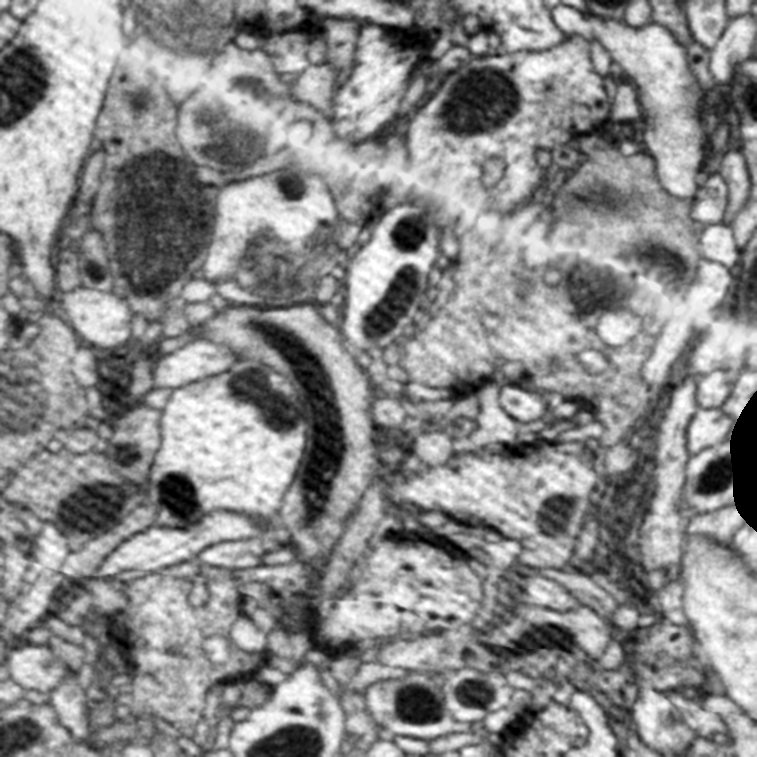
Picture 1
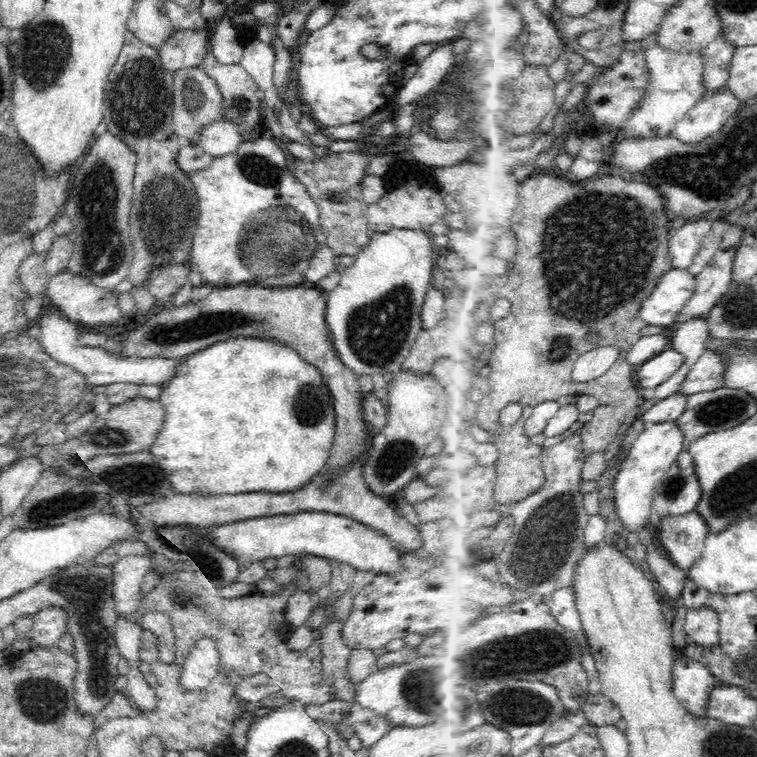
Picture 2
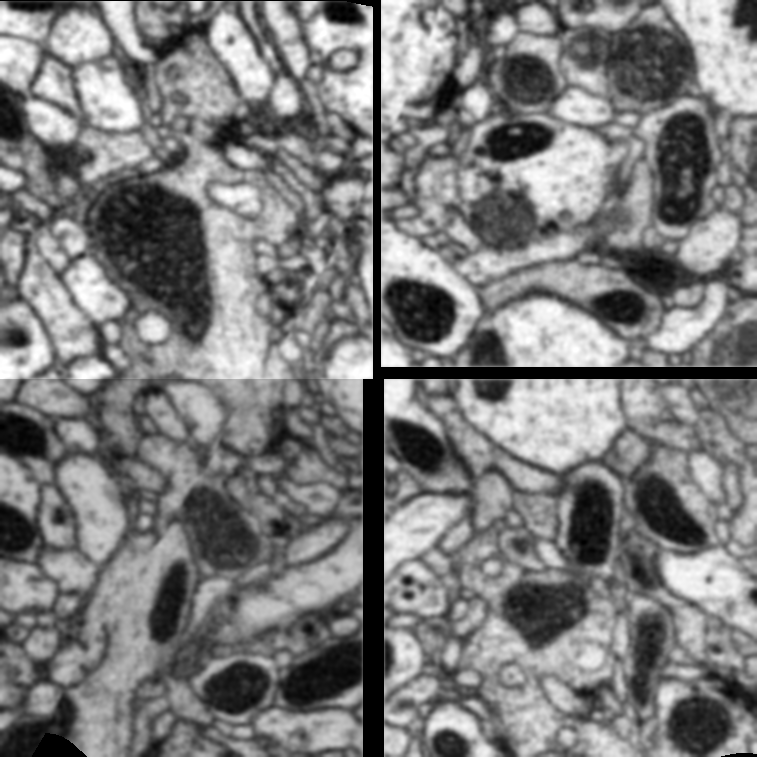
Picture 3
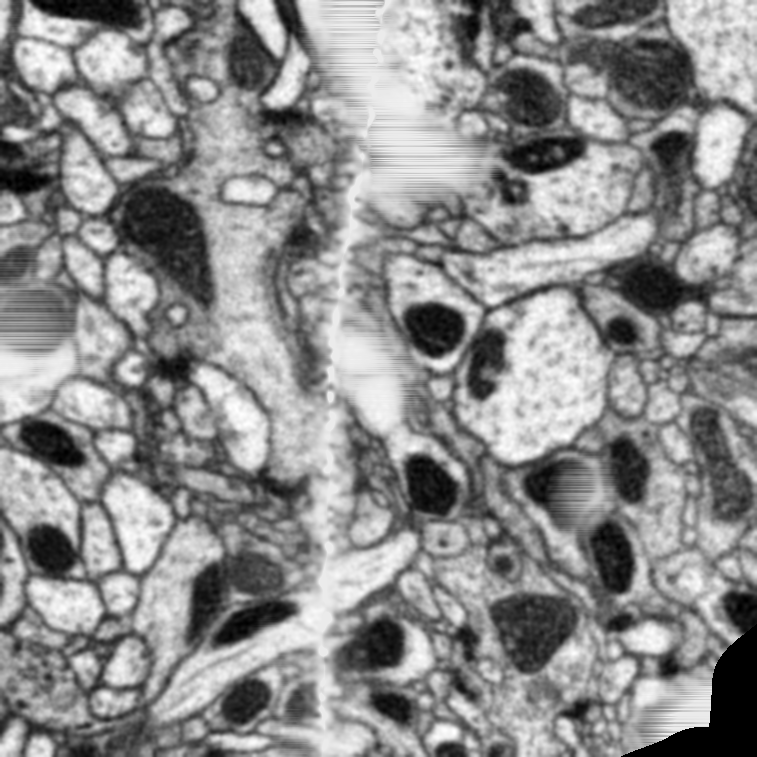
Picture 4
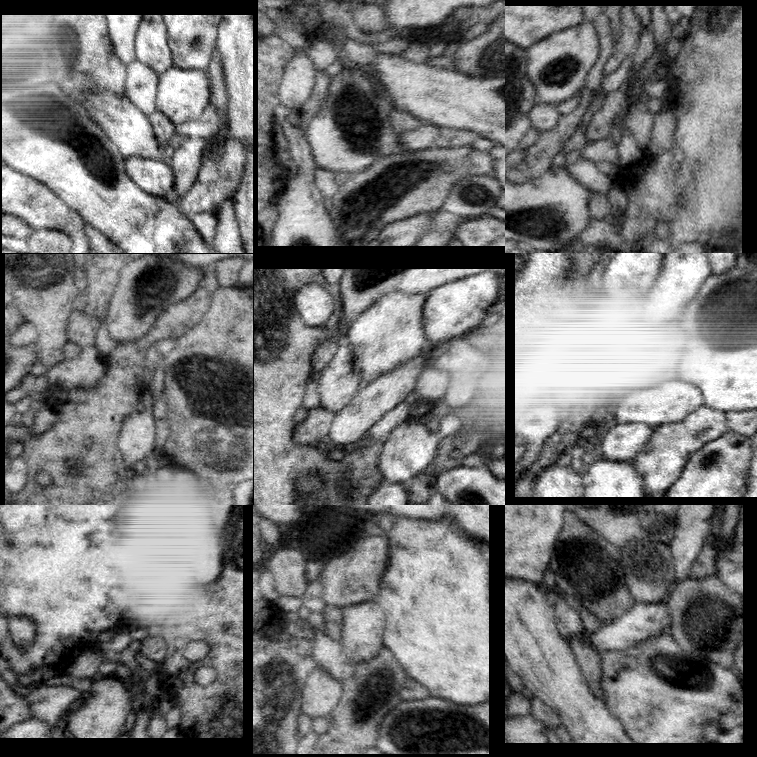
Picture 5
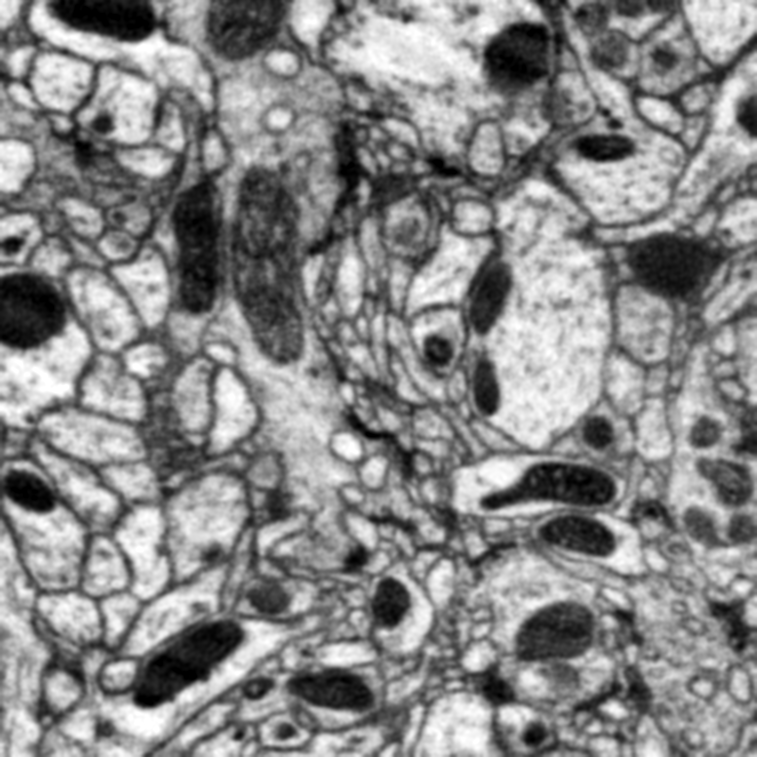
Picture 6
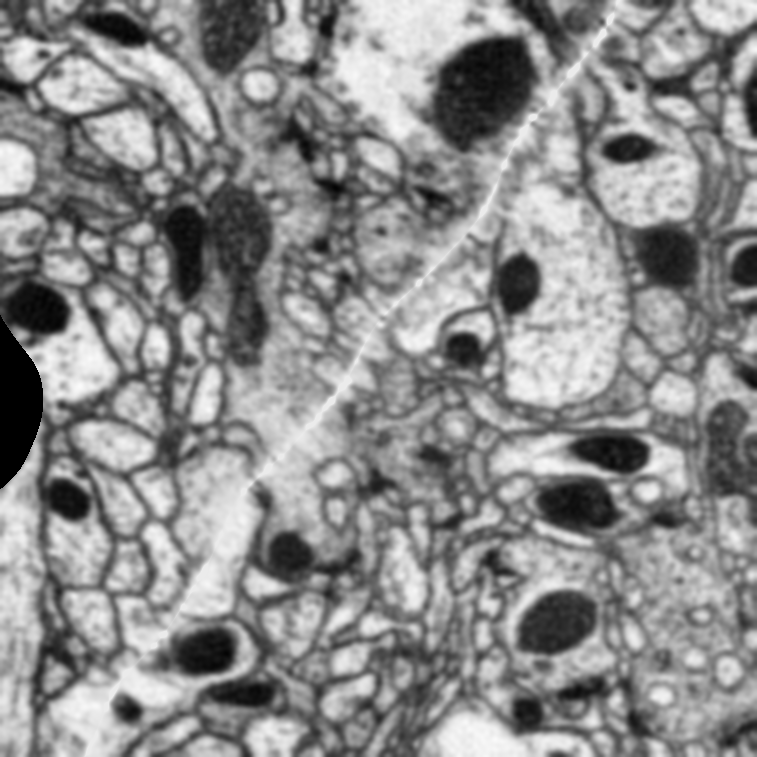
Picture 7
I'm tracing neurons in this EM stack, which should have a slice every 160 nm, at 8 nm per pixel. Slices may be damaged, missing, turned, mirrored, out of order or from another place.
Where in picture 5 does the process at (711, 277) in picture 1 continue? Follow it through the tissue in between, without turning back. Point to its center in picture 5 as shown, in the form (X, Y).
(625, 285)

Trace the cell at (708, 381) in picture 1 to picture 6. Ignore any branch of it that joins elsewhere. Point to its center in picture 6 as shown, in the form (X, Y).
(135, 481)

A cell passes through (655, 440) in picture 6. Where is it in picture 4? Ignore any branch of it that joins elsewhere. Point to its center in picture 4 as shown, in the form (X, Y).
(678, 446)

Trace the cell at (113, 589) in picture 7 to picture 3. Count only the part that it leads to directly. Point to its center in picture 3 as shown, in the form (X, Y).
(55, 519)

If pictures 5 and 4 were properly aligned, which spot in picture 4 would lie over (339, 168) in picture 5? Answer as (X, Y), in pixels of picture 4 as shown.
(411, 669)

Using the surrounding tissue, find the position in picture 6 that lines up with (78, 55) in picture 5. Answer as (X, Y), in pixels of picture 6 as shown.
(192, 579)

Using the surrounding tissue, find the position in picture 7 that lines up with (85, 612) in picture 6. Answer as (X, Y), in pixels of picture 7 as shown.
(89, 596)

